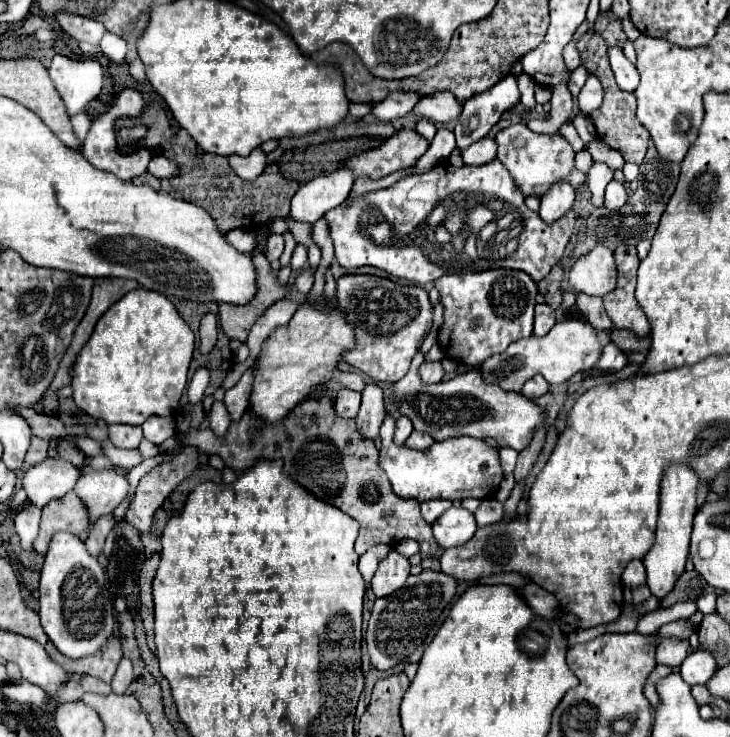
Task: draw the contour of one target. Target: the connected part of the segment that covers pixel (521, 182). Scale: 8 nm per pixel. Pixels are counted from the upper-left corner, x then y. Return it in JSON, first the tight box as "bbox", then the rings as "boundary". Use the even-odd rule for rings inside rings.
{"bbox":[496,123,586,197],"boundary":[[[516,123],[502,129],[496,135],[496,143],[498,143],[498,159],[510,169],[516,185],[522,189],[526,197],[544,195],[558,179],[566,179],[574,187],[580,187],[586,179],[586,175],[574,167],[574,151],[570,143],[558,133],[540,135],[530,131],[526,123]]]}

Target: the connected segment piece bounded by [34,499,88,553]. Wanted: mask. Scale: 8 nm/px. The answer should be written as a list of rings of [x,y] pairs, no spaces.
[[[52,499],[42,507],[40,533],[34,539],[34,549],[38,553],[46,553],[50,537],[56,531],[70,531],[80,535],[86,529],[88,517],[80,499]]]

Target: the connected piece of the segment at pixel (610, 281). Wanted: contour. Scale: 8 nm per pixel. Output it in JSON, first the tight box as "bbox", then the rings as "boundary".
{"bbox":[568,245,616,297],"boundary":[[[596,245],[590,253],[576,261],[568,281],[580,293],[604,297],[616,289],[616,275],[614,253],[604,245]]]}

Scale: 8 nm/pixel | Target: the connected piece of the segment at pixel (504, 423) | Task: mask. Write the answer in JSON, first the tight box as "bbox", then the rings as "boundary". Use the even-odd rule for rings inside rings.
{"bbox":[392,353,546,451],"boundary":[[[418,353],[418,357],[412,361],[408,375],[394,383],[392,399],[400,413],[412,419],[414,429],[430,433],[436,441],[460,435],[470,435],[476,439],[494,437],[498,445],[522,451],[524,447],[528,447],[534,429],[546,423],[546,413],[538,405],[528,401],[522,393],[510,393],[498,389],[498,385],[486,385],[484,379],[474,371],[458,375],[450,381],[440,381],[432,385],[422,383],[418,375],[418,365],[422,361],[424,357],[420,357]]]}

